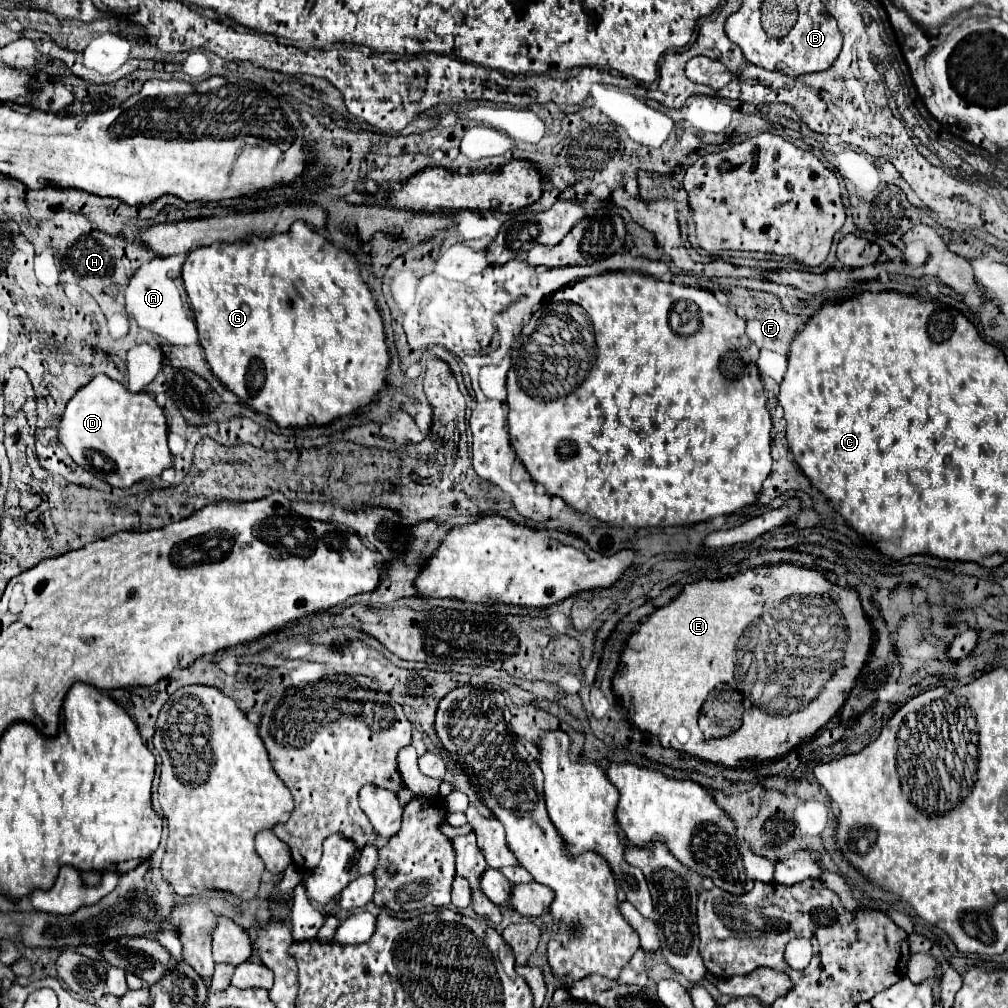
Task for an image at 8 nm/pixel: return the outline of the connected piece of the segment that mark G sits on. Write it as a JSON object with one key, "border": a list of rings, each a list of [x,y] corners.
{"border":[[[293,223],[291,231],[281,235],[271,235],[269,241],[263,241],[261,237],[253,237],[241,243],[213,243],[209,247],[193,249],[183,265],[183,283],[185,291],[191,299],[191,307],[195,311],[197,321],[197,333],[199,343],[205,351],[205,359],[211,367],[211,371],[219,377],[219,381],[235,393],[243,403],[247,403],[251,409],[269,415],[279,427],[307,427],[307,425],[329,425],[331,421],[351,415],[359,411],[361,407],[367,407],[377,393],[385,385],[387,367],[389,367],[389,351],[385,345],[385,333],[381,315],[377,311],[377,305],[373,301],[373,295],[367,287],[367,283],[361,279],[361,269],[351,253],[345,249],[335,247],[331,241],[327,241],[323,235],[313,231],[311,227],[305,227],[305,223]]]}

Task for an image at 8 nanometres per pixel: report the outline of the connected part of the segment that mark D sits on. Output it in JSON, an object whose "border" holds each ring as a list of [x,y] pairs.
{"border":[[[97,375],[67,403],[61,419],[61,443],[81,467],[113,487],[131,487],[141,479],[153,479],[171,467],[167,447],[167,421],[163,409],[147,393],[131,393],[107,375]]]}

